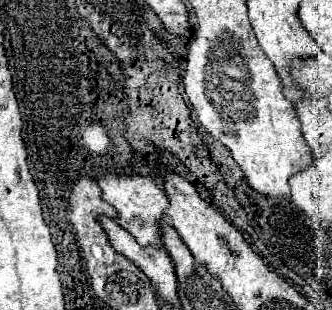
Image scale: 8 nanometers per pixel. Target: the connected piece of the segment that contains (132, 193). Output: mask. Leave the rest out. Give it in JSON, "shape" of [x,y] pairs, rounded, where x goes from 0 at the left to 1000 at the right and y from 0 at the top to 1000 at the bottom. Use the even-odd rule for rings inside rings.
{"shape":[[[313,568],[295,581],[295,600],[307,606],[307,645],[355,677],[355,723],[380,748],[398,748],[398,761],[428,794],[494,800],[494,787],[482,781],[488,774],[482,710],[500,703],[500,671],[512,665],[512,645],[494,613],[482,613],[452,574],[434,568]]]}

